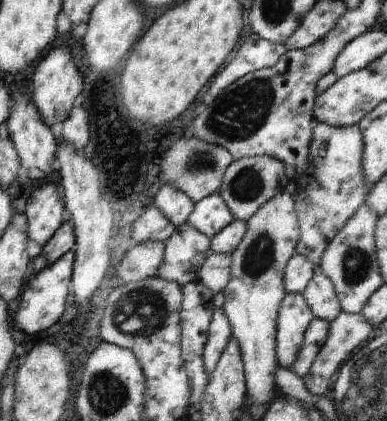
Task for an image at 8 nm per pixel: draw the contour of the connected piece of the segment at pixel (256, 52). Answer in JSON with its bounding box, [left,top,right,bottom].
[208,32,288,99]

